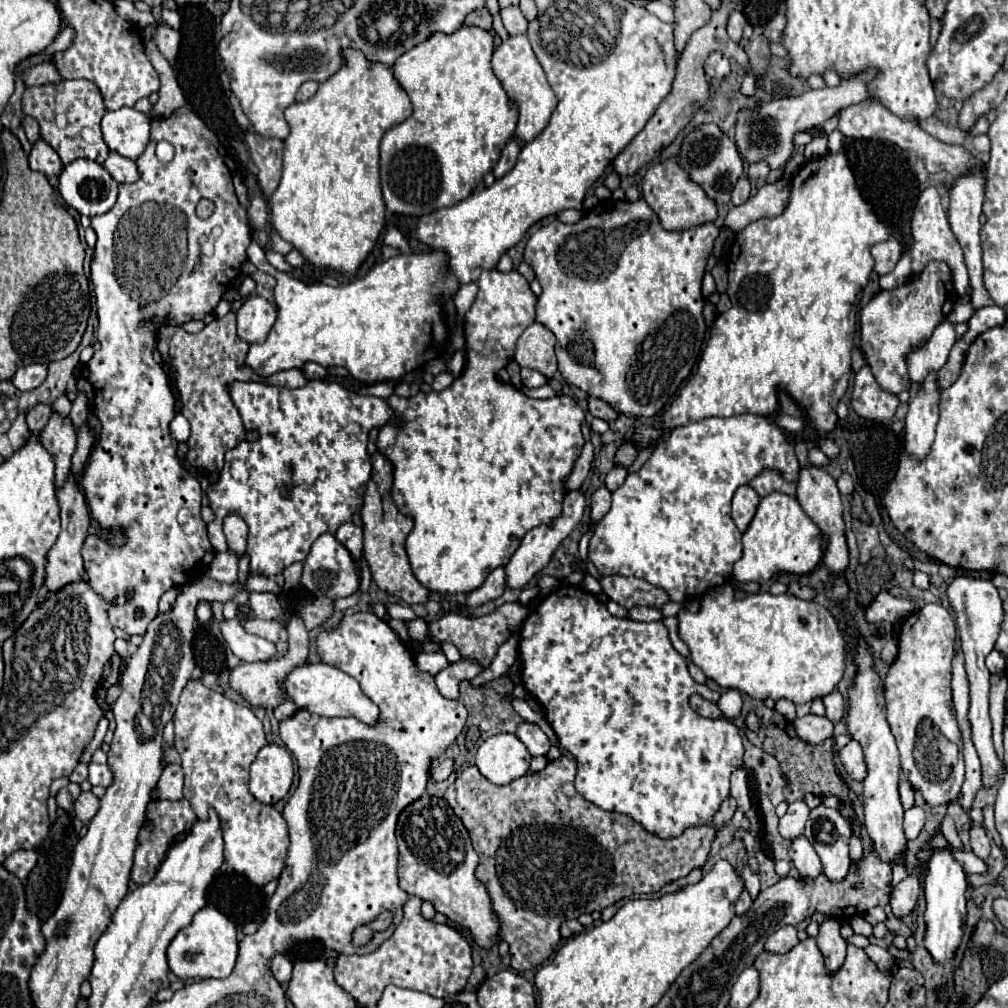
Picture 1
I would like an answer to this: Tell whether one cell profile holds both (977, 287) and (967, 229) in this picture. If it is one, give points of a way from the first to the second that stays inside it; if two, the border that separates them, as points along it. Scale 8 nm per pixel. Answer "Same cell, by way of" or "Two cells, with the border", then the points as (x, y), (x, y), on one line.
Same cell, by way of (976, 272)

